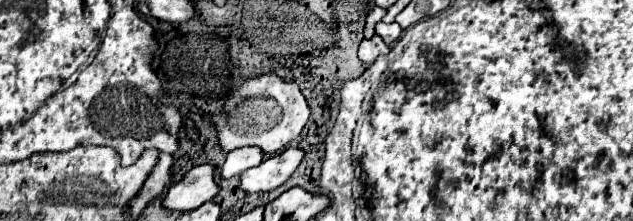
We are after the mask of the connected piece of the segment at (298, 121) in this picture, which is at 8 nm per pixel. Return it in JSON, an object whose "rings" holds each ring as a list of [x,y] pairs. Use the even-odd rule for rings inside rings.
{"rings":[[[262,74],[260,78],[248,80],[240,90],[238,98],[244,98],[232,110],[222,112],[214,118],[218,128],[218,142],[224,150],[242,146],[258,146],[268,154],[276,154],[292,142],[310,118],[310,106],[296,84],[280,80],[276,74]]]}

